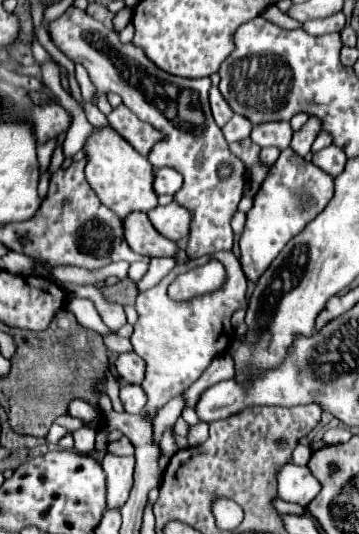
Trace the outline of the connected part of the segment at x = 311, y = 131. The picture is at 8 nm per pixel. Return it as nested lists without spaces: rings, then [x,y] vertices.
[[[310,117],[310,121],[308,121],[300,131],[294,133],[290,147],[294,147],[294,151],[296,151],[300,157],[308,155],[312,143],[314,143],[314,139],[316,139],[316,135],[320,133],[320,129],[322,129],[322,127],[320,127],[320,121],[318,121],[316,117]]]

